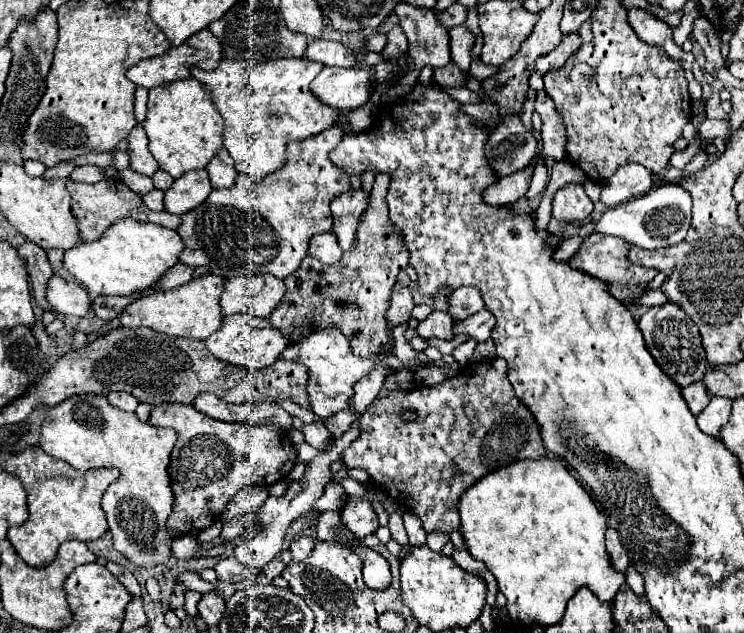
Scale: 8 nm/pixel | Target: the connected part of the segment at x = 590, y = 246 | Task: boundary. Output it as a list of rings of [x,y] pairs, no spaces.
[[[590,234],[582,242],[580,250],[570,258],[570,264],[578,270],[584,270],[586,274],[590,274],[594,278],[608,282],[610,292],[616,300],[630,302],[630,300],[640,298],[644,294],[644,290],[648,290],[648,284],[654,280],[658,270],[650,270],[650,268],[636,266],[636,264],[628,262],[628,250],[630,250],[630,244],[624,242],[622,238],[608,236],[608,234]]]

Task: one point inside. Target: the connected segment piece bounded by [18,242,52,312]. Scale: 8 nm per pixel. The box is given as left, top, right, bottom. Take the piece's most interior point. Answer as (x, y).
(39, 268)

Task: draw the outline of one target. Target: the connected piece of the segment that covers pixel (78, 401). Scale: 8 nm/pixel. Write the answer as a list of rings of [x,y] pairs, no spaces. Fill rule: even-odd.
[[[76,394],[52,406],[40,430],[40,448],[76,470],[102,466],[120,470],[120,478],[112,482],[104,494],[102,508],[106,512],[114,548],[136,566],[164,564],[170,556],[172,538],[164,532],[164,522],[170,516],[174,502],[166,470],[174,442],[176,432],[172,428],[154,428],[148,422],[140,422],[136,414],[112,406],[106,396],[98,394]]]

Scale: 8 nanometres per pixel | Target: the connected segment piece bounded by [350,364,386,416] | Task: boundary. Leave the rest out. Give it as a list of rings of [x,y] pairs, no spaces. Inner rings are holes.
[[[378,364],[378,368],[374,372],[364,376],[362,380],[358,380],[356,386],[354,386],[354,396],[352,396],[350,410],[358,416],[364,414],[364,410],[376,400],[378,392],[382,390],[384,380],[386,380],[386,366],[384,364]]]

